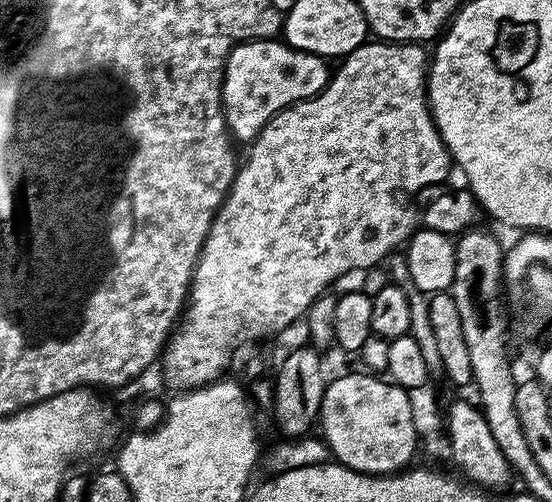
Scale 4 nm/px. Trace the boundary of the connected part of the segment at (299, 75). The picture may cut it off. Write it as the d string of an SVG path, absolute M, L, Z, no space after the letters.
M283 39L247 40L244 44L238 44L224 61L224 85L220 102L224 109L224 120L228 124L228 131L233 141L251 142L256 139L258 133L284 108L297 104L300 100L309 100L328 85L330 79L329 61L318 54L303 52L297 48L291 48Z

